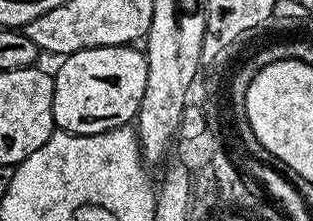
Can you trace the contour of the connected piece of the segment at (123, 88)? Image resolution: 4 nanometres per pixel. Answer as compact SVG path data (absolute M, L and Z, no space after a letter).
M138 47L94 48L81 50L66 57L59 69L54 69L55 93L53 94L53 118L56 129L71 132L75 136L92 136L114 128L130 125L143 107L143 95L147 89L147 57Z

